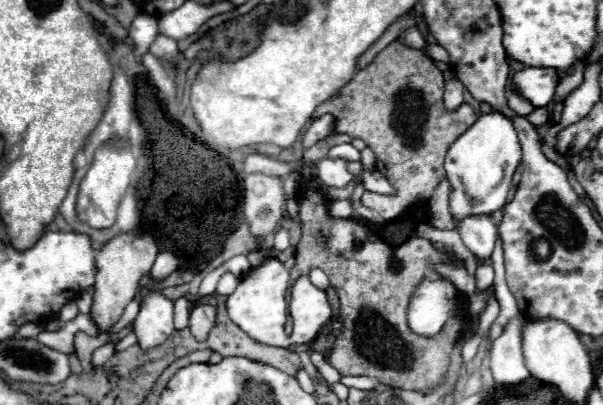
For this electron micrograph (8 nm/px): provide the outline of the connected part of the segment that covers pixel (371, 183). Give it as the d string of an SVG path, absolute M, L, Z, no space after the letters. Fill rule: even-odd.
M370 168L370 170L364 170L362 172L362 184L366 190L372 190L372 192L378 192L378 194L392 194L392 186L388 184L388 180L376 170L376 168Z

